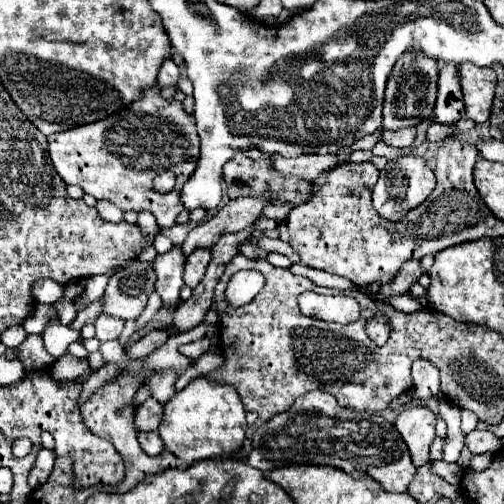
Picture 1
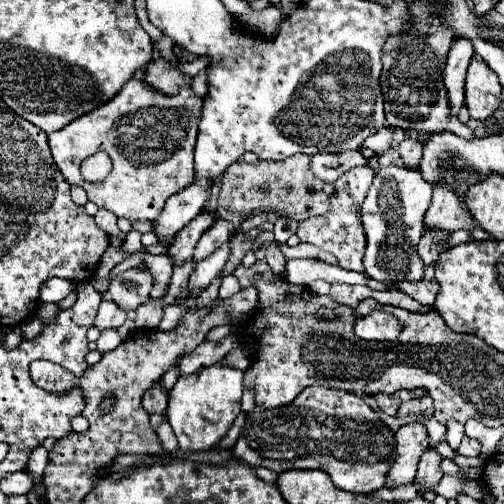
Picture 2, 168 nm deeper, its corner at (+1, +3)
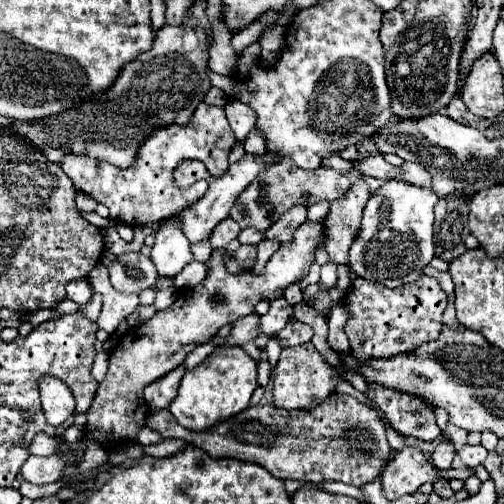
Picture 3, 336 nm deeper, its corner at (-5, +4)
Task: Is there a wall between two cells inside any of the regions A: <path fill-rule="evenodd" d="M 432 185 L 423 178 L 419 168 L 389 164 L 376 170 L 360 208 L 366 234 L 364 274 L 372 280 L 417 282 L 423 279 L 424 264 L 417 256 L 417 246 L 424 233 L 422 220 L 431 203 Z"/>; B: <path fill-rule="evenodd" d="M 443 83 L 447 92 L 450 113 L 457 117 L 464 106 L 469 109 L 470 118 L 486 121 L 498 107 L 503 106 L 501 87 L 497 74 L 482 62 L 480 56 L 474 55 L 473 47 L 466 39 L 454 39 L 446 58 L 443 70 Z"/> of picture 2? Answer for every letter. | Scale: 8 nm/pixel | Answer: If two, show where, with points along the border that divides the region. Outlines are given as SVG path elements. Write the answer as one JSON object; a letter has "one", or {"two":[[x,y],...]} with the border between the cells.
{"A":"one","B":{"two":[[474,55],[469,60],[466,70],[464,104]]}}

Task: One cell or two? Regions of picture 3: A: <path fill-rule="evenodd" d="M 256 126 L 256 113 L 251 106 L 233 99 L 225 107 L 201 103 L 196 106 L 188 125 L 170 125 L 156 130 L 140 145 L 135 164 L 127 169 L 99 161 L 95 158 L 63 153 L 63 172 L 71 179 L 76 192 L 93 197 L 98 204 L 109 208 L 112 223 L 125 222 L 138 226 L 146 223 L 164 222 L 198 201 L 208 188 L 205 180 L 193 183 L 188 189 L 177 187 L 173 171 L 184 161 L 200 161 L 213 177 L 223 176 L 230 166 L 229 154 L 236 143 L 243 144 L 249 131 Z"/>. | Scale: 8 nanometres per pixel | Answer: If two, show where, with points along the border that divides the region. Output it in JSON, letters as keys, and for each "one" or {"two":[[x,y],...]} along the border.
{"A":{"two":[[224,107],[226,121],[237,142]]}}

